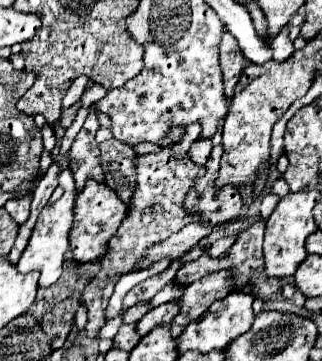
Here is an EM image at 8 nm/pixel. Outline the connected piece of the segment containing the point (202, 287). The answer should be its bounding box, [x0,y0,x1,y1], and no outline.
[172,271,234,337]

